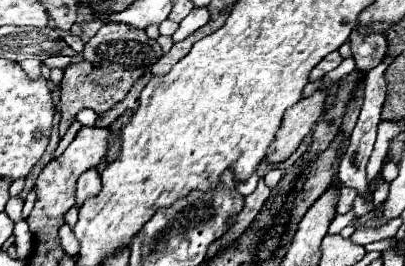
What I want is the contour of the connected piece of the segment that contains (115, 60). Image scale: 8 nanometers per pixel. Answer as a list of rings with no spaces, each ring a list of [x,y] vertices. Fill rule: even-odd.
[[[108,22],[104,24],[94,38],[90,38],[84,46],[82,52],[82,62],[70,64],[64,70],[64,78],[60,82],[62,86],[62,96],[58,104],[60,112],[60,124],[58,124],[58,134],[60,138],[66,134],[68,126],[74,122],[76,112],[80,108],[92,108],[98,114],[108,112],[114,104],[122,102],[128,90],[134,86],[134,82],[152,66],[160,60],[162,50],[156,40],[150,40],[146,32],[134,30],[132,26]],[[98,62],[98,66],[94,66]]]

